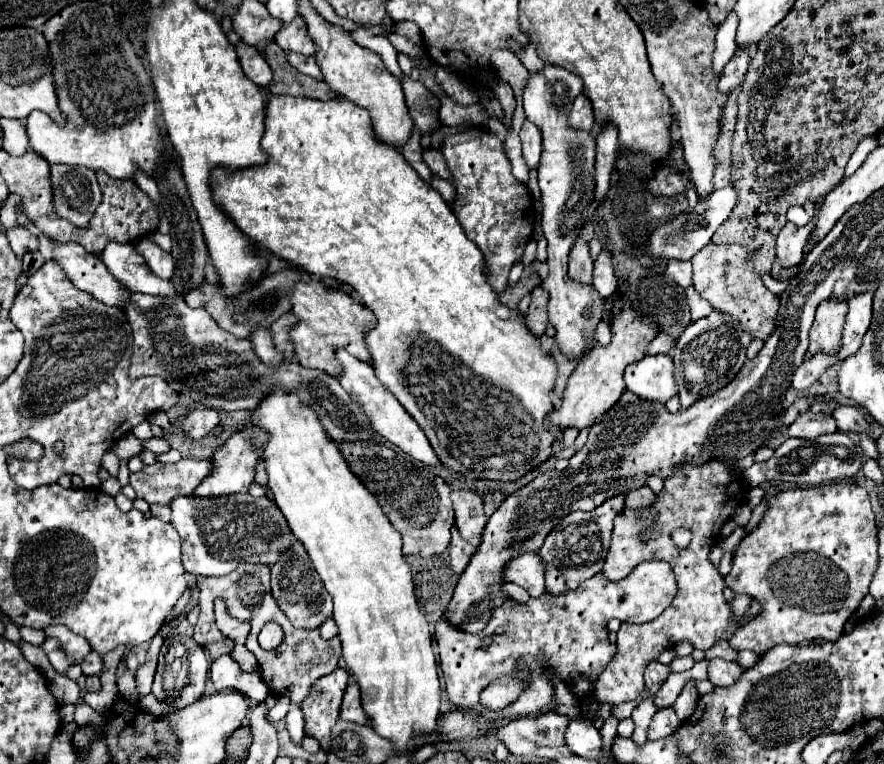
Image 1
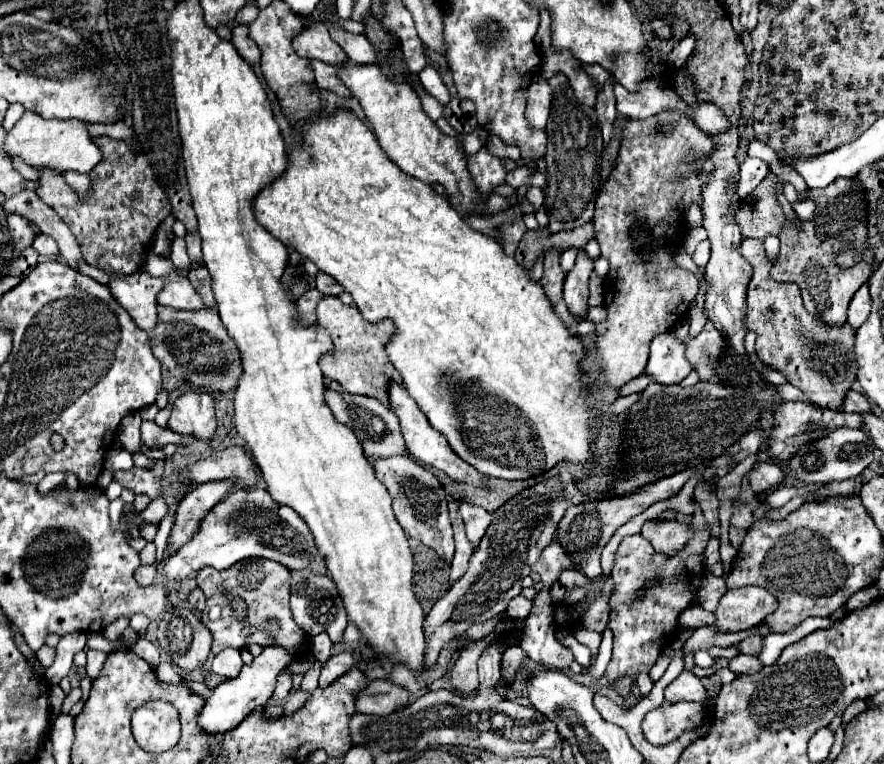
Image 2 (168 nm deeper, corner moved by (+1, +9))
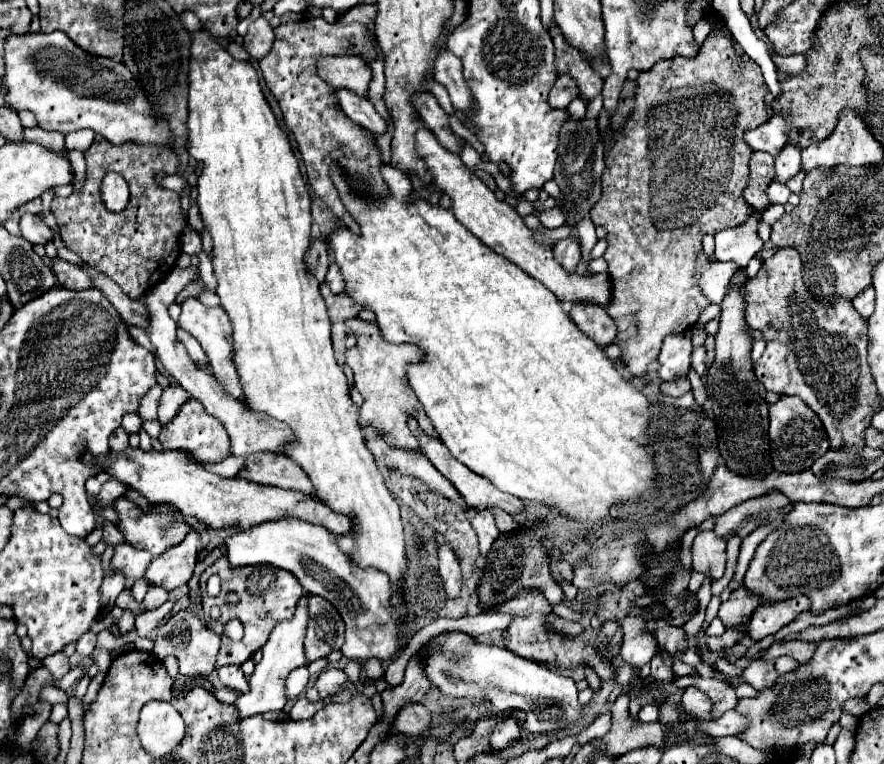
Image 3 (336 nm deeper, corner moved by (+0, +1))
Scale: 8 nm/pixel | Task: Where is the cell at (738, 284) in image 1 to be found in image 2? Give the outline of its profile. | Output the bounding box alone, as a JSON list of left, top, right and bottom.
[740,239,858,411]

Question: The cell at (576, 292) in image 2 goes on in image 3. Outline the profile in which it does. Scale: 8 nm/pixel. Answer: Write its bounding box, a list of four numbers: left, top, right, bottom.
[569,303,617,347]

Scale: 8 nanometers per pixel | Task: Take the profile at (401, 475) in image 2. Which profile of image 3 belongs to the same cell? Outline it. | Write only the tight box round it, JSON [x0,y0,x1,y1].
[437,543,461,597]

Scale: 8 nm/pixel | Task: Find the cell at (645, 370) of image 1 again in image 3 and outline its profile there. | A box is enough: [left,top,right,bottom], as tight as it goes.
[657,333,691,381]

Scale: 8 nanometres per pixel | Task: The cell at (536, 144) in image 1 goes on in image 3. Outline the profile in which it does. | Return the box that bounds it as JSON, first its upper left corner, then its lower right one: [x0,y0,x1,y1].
[547,75,579,109]

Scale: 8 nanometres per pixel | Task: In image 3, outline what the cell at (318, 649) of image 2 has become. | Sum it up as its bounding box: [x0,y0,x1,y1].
[315,671,347,699]

